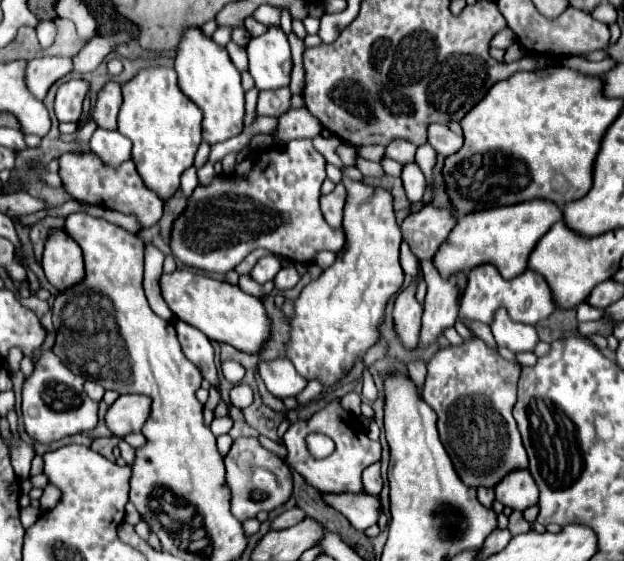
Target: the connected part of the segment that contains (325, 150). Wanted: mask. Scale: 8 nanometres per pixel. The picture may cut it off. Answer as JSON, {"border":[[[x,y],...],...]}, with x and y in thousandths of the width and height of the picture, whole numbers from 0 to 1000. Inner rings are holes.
{"border":[[[503,244],[503,262],[522,280],[522,287],[548,301],[551,291],[545,287],[545,280],[542,280],[542,273],[538,273],[542,258],[545,258],[545,248],[542,248],[542,244]]]}

